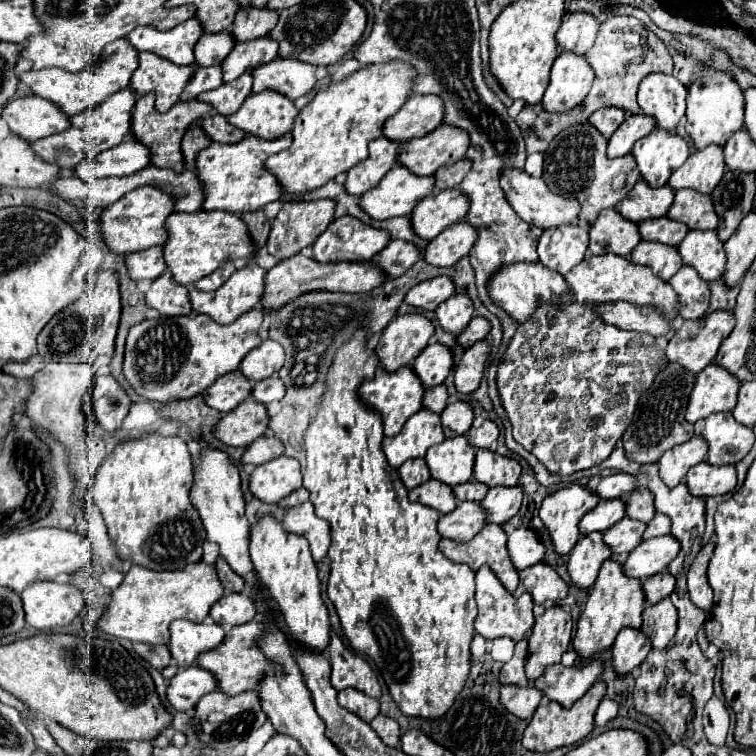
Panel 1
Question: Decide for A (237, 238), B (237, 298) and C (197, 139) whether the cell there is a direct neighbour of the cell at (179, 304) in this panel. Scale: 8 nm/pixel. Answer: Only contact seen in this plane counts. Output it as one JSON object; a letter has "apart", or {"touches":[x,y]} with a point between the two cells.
{"A":{"touches":[174,279]},"B":{"touches":[189,298]},"C":"apart"}

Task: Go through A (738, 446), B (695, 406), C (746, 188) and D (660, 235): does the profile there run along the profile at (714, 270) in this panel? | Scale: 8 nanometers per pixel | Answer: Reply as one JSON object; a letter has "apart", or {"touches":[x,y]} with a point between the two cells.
{"A":"apart","B":"apart","C":{"touches":[718,237]},"D":{"touches":[682,239]}}

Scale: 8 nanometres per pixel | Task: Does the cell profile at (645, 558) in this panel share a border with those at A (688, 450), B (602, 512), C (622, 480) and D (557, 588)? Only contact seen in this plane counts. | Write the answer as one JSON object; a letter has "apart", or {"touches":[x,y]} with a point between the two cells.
{"A":"apart","B":"apart","C":"apart","D":"apart"}

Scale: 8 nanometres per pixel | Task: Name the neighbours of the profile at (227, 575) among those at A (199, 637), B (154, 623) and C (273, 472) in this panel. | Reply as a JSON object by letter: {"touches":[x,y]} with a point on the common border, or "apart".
{"A":"apart","B":{"touches":[218,579]},"C":"apart"}

